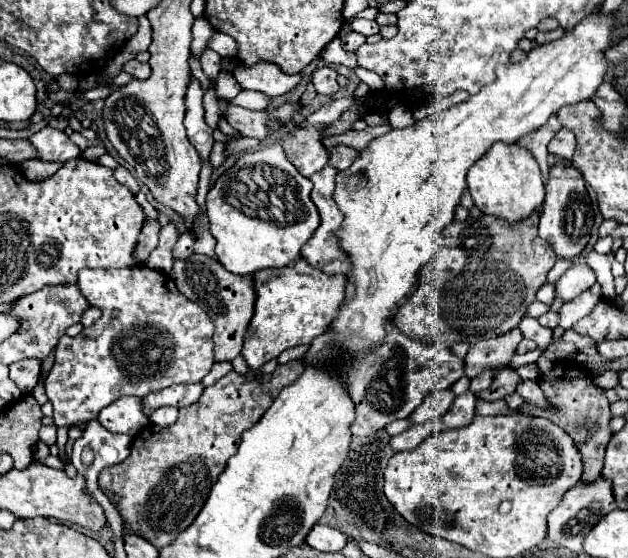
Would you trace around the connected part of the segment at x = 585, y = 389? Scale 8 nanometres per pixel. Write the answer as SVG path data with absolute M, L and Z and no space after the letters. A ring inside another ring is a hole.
M564 359L555 361L553 369L545 375L541 375L539 387L545 393L545 399L549 403L547 407L537 407L531 403L531 417L545 417L559 425L567 435L575 441L575 447L579 447L581 461L583 461L583 475L581 481L591 483L601 477L603 469L603 457L605 457L605 447L611 439L611 421L610 403L607 401L602 389L597 386L592 377L587 375L586 370L577 366L575 361Z

